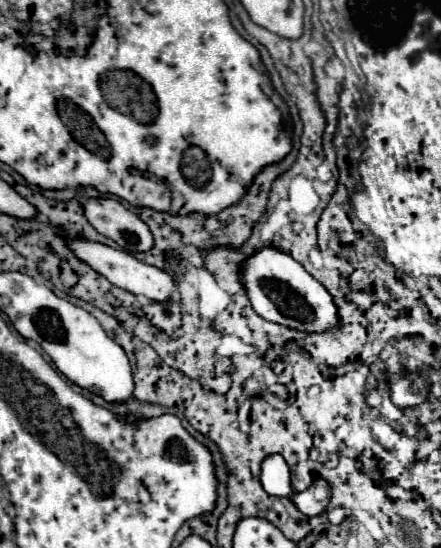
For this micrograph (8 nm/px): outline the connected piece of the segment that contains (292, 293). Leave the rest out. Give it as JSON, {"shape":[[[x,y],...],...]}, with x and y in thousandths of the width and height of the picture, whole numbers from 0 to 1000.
{"shape":[[[594,451],[576,465],[553,473],[544,484],[544,513],[571,553],[571,564],[603,586],[698,608],[726,608],[766,589],[762,557],[739,524],[721,516],[676,476],[667,476],[635,454]]]}

